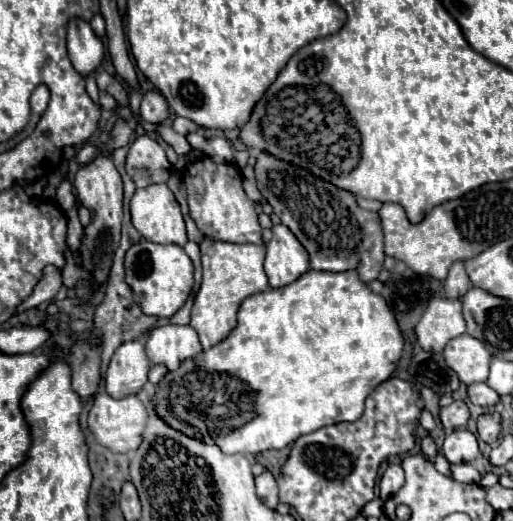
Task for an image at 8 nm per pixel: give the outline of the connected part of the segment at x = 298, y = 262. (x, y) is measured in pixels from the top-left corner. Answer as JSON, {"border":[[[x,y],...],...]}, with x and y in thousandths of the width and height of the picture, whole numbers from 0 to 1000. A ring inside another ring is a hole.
{"border":[[[548,428],[532,436],[532,459],[520,466],[517,524],[528,551],[556,551],[602,520],[602,489],[579,455]]]}

